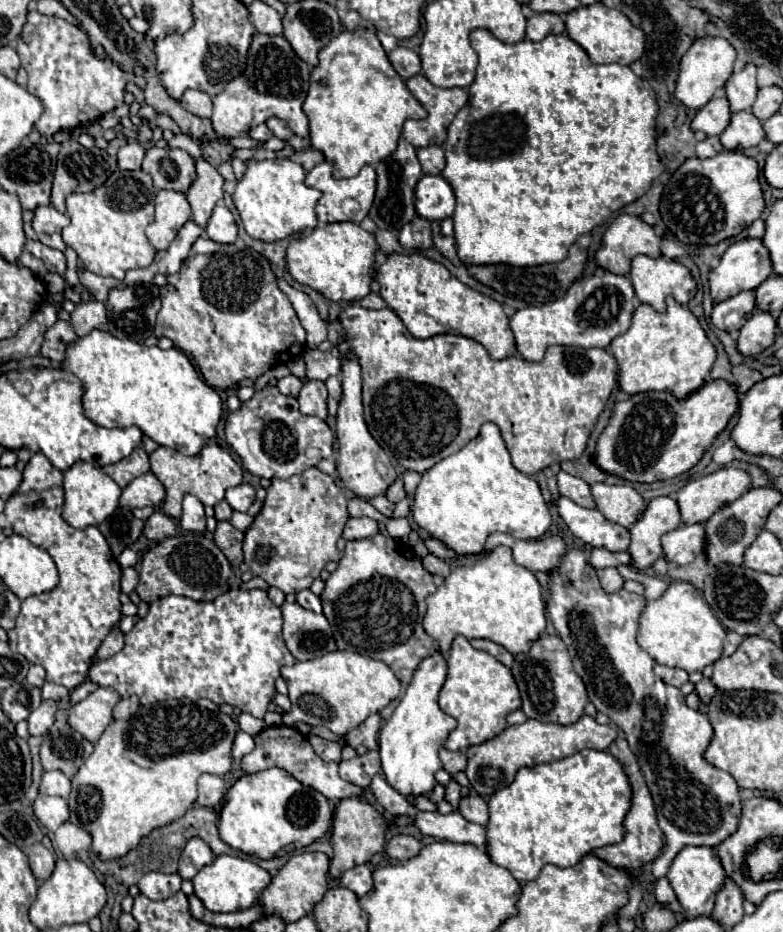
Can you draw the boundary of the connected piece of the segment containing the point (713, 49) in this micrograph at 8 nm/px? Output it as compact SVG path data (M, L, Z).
M721 36L697 38L691 44L691 48L685 52L685 56L681 58L679 78L677 78L677 86L675 86L675 96L685 106L689 106L693 110L699 110L729 80L729 76L733 72L733 66L735 66L735 60L737 60L735 48L731 48L731 44L727 44L727 40L723 40Z

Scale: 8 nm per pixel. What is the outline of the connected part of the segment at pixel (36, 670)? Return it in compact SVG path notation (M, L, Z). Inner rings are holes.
M31 666L29 674L27 674L27 682L35 688L41 688L45 684L45 670L39 666Z

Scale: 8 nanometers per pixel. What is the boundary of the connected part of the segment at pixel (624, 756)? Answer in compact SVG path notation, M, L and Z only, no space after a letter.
M619 734L615 738L615 742L609 746L609 752L621 760L627 768L627 774L629 774L629 780L631 780L631 786L633 786L633 802L631 802L631 810L625 818L625 838L621 844L615 844L615 846L603 846L603 848L597 848L595 854L609 862L611 866L615 868L625 868L633 874L639 872L639 868L647 862L653 862L659 854L661 854L661 848L663 848L663 832L657 824L657 816L655 816L655 806L653 806L653 800L651 800L651 794L649 794L649 788L643 780L643 774L639 772L639 766L637 766L637 760L635 760L635 754L631 752L627 740L623 734Z

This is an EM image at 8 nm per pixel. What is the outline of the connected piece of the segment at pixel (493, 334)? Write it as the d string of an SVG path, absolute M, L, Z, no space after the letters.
M391 254L377 270L381 296L387 306L403 320L415 338L431 338L437 334L461 334L483 344L493 360L515 354L515 336L511 336L509 318L503 306L459 282L443 264L413 254Z

